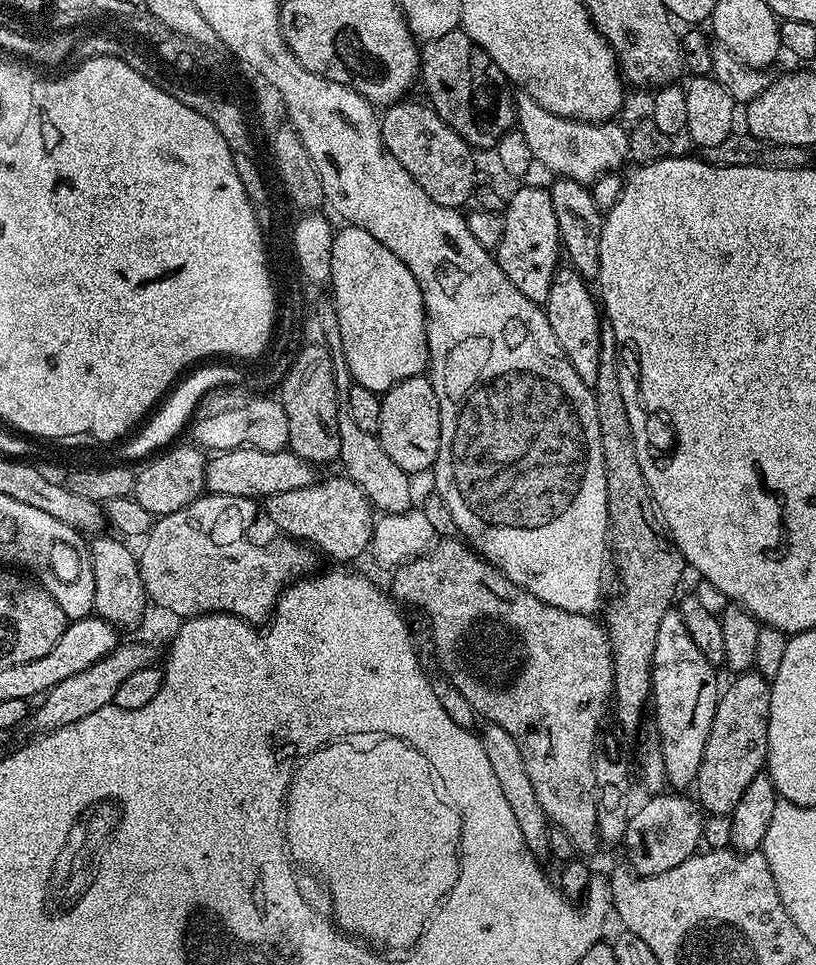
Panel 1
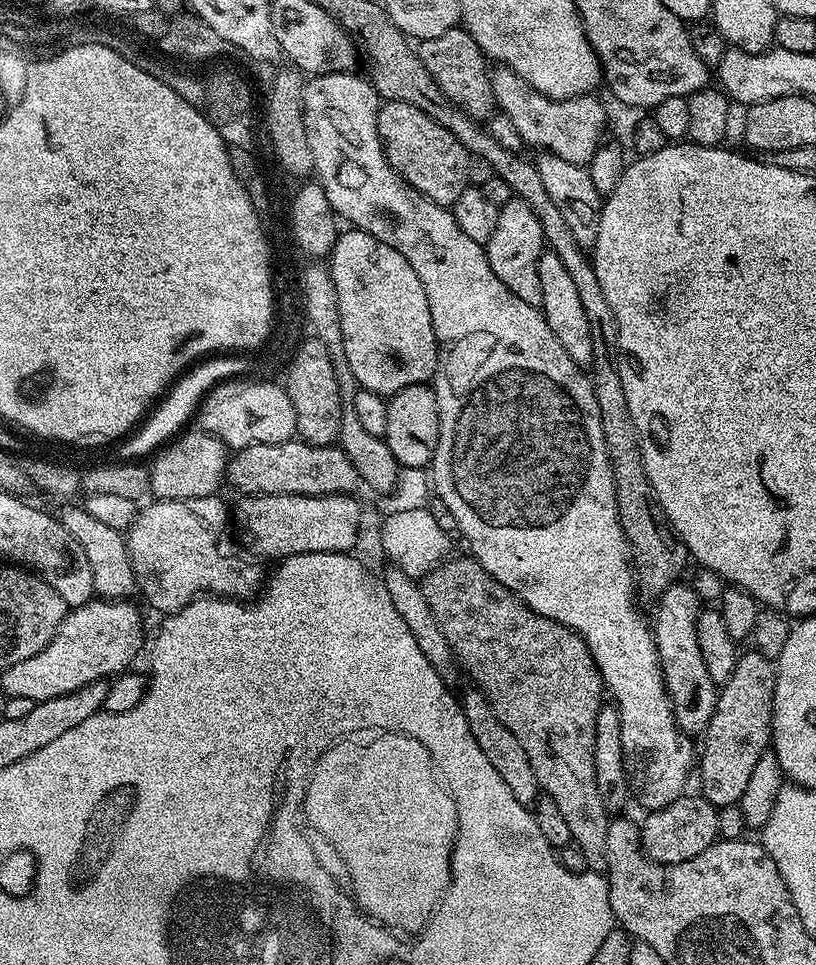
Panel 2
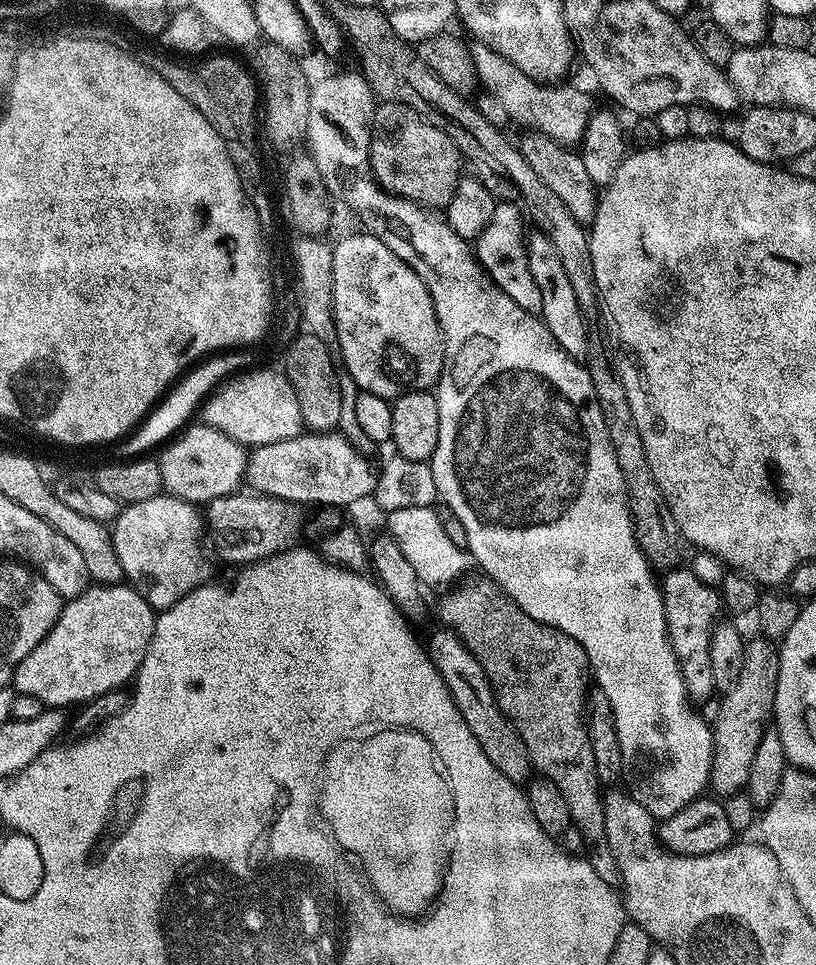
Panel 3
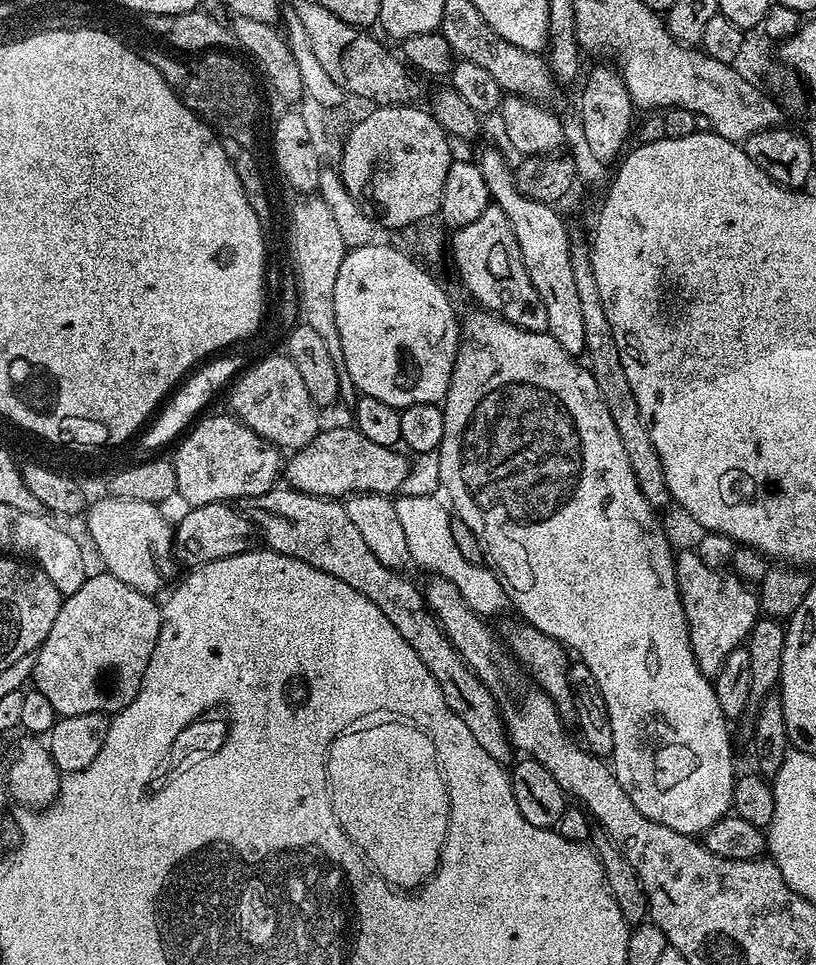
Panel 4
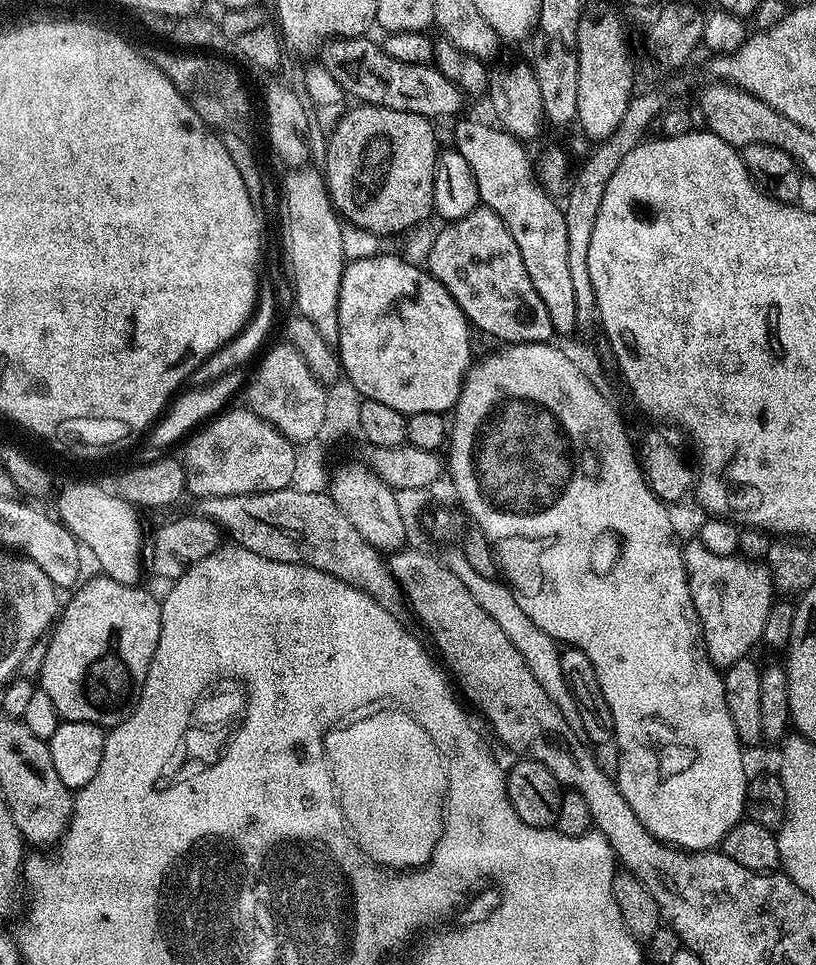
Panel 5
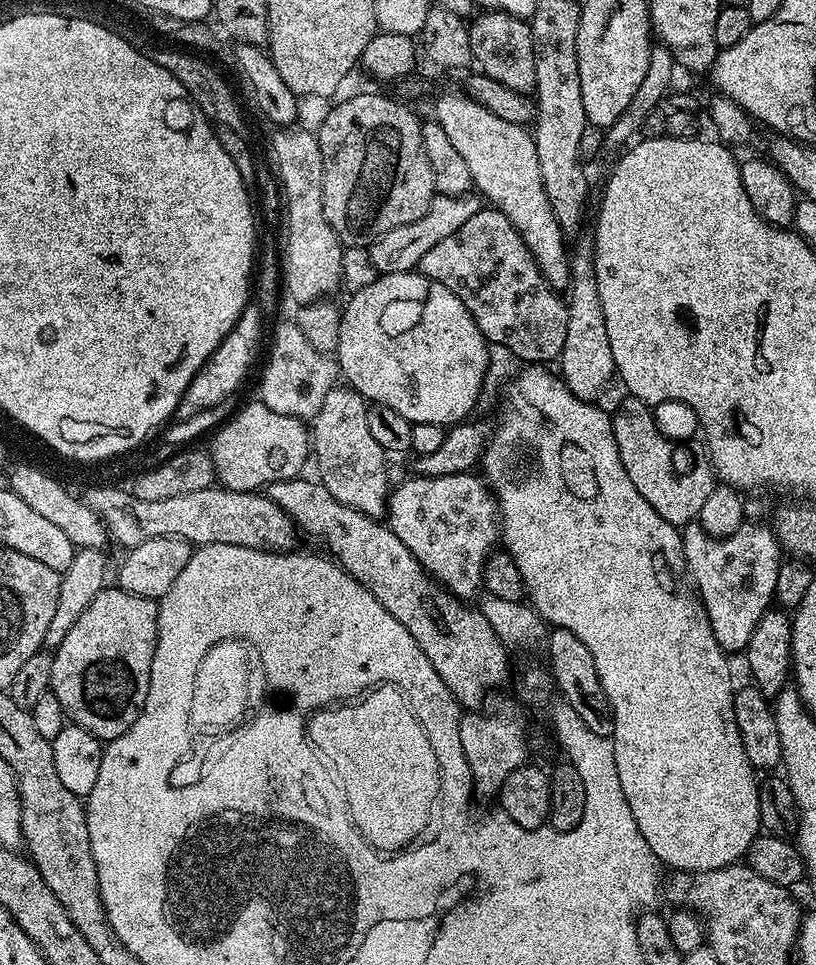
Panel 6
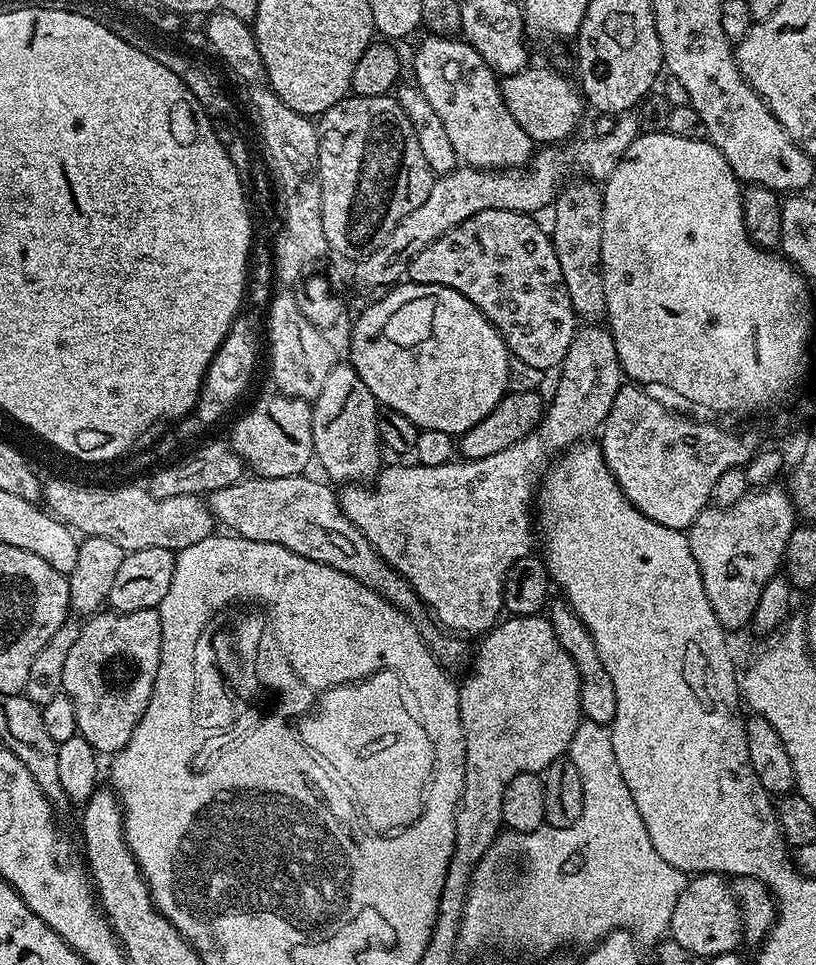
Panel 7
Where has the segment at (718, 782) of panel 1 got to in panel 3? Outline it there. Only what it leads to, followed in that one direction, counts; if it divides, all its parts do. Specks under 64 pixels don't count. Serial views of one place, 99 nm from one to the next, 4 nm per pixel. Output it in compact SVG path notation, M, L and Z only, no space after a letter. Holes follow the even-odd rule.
M749 639L745 643L746 663L742 666L742 678L738 678L738 686L734 686L734 690L721 699L724 701L721 702L716 720L712 724L714 759L710 788L720 798L747 789L750 766L754 763L758 742L762 742L762 734L770 727L776 711L774 698L778 686L780 649L771 639L759 639Z

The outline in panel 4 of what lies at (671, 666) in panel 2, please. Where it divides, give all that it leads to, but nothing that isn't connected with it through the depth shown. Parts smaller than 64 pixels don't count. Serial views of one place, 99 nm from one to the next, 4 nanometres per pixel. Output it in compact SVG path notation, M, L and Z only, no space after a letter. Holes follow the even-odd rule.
M694 550L676 556L676 585L682 598L688 623L688 637L694 650L694 658L698 662L698 670L702 670L704 676L714 678L722 670L722 662L726 662L728 655L747 641L750 630L761 619L760 597L732 570L706 566L706 562L702 562L702 558L698 558Z

